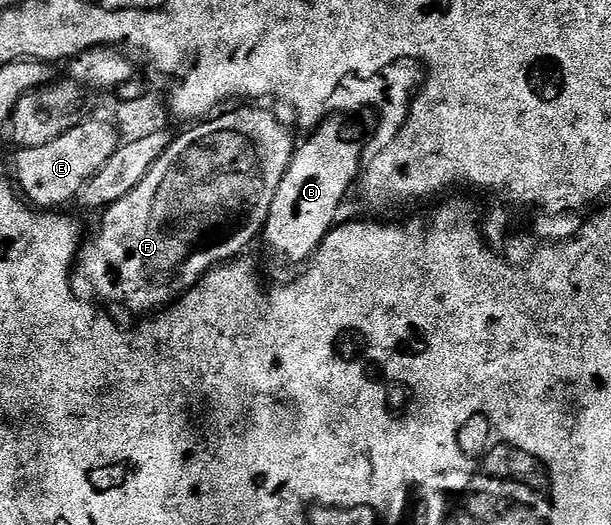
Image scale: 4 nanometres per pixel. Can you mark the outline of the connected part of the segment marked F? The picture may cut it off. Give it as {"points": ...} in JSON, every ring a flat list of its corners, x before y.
{"points":[[239,108,236,112,227,112,224,116,218,116,204,119,202,122,188,127,191,128,188,132,183,132,180,136,176,135,168,144,165,154,161,154,161,158,157,158,157,162,149,170,149,174,145,174,145,178,141,178,141,182,137,182,137,186,133,186,133,190,129,190,129,194,125,194,125,198,107,205,102,213,103,221,100,222,95,237,91,241,88,239,80,247,77,257,78,275,79,272,83,275,84,282,101,299,108,300,111,304,120,304,121,307,128,308,131,312,143,312,139,314,151,314,156,310,162,310,174,304,184,292,198,284,200,278,210,272,212,268,218,268,219,265,240,257,246,253,243,251,254,240,258,241,262,237,263,227,269,218,269,206,273,206,277,186,281,186,281,178,285,178,285,170,289,170,289,162,295,153,297,140,291,137,290,130,267,108]]}

